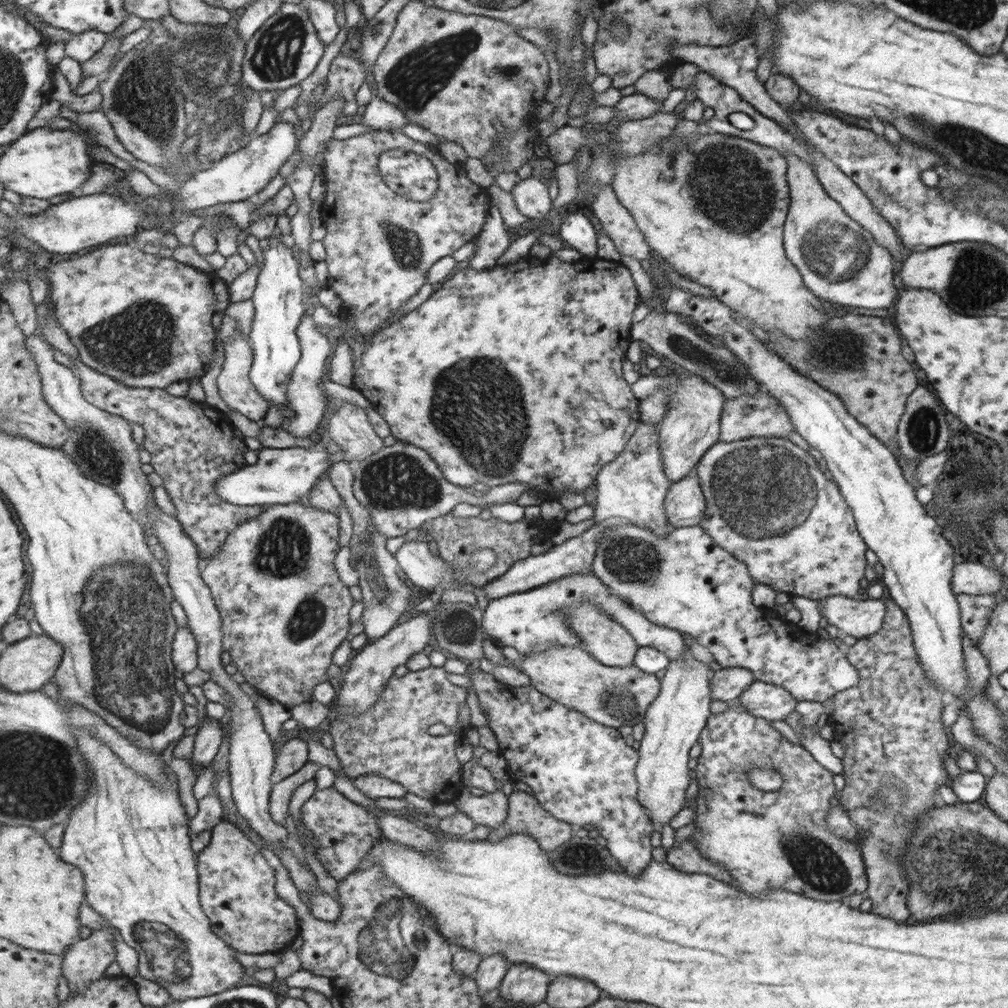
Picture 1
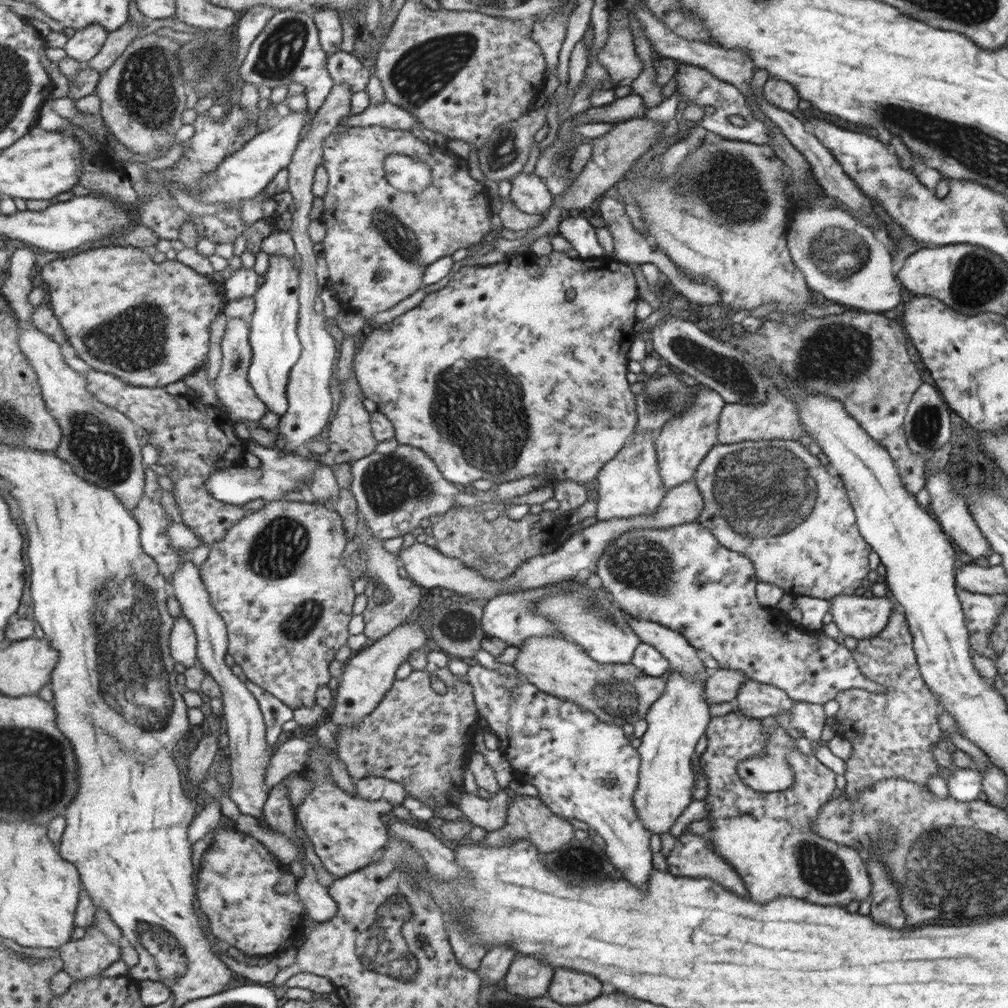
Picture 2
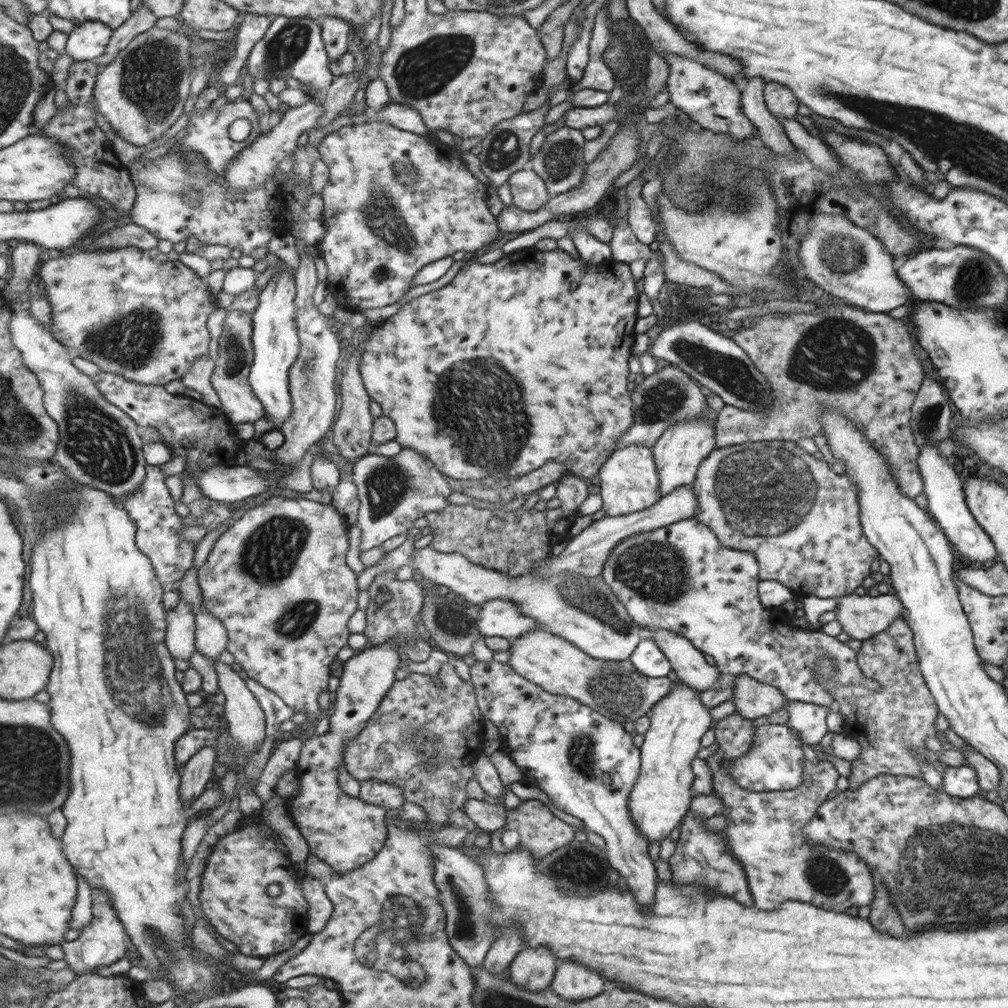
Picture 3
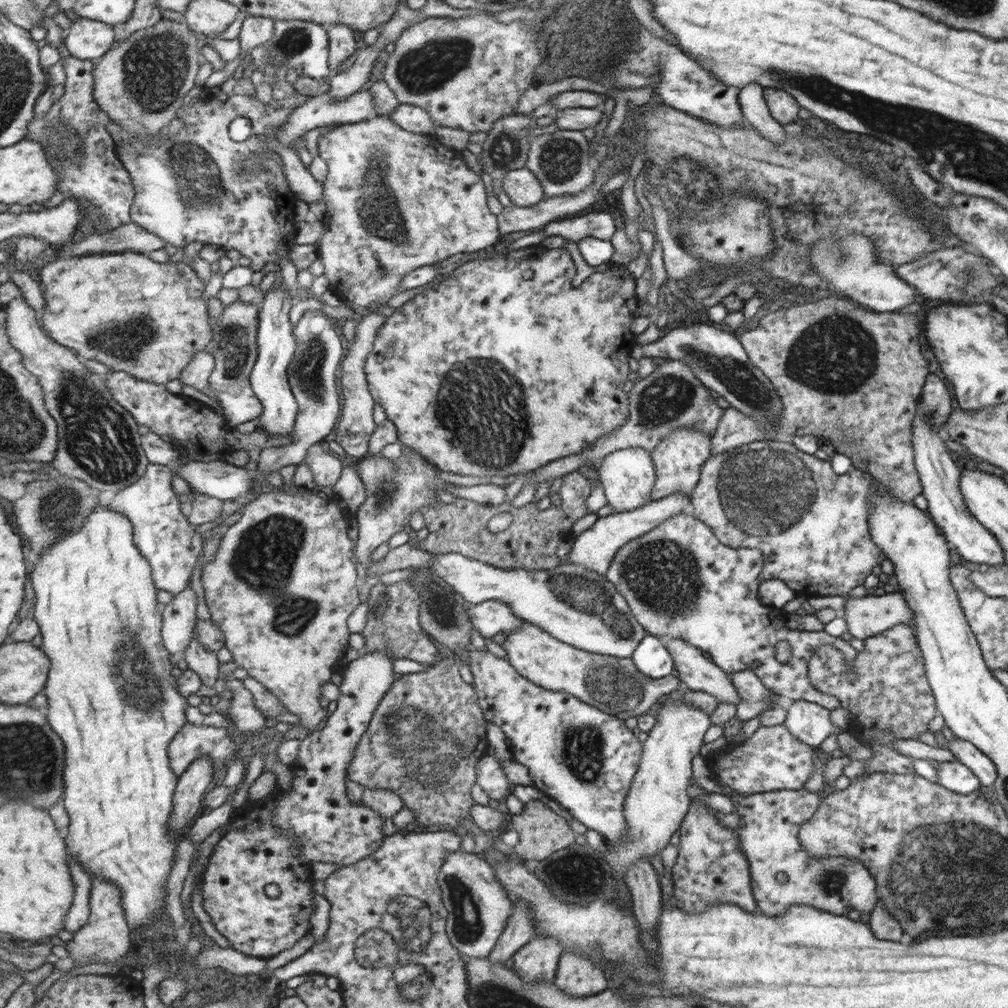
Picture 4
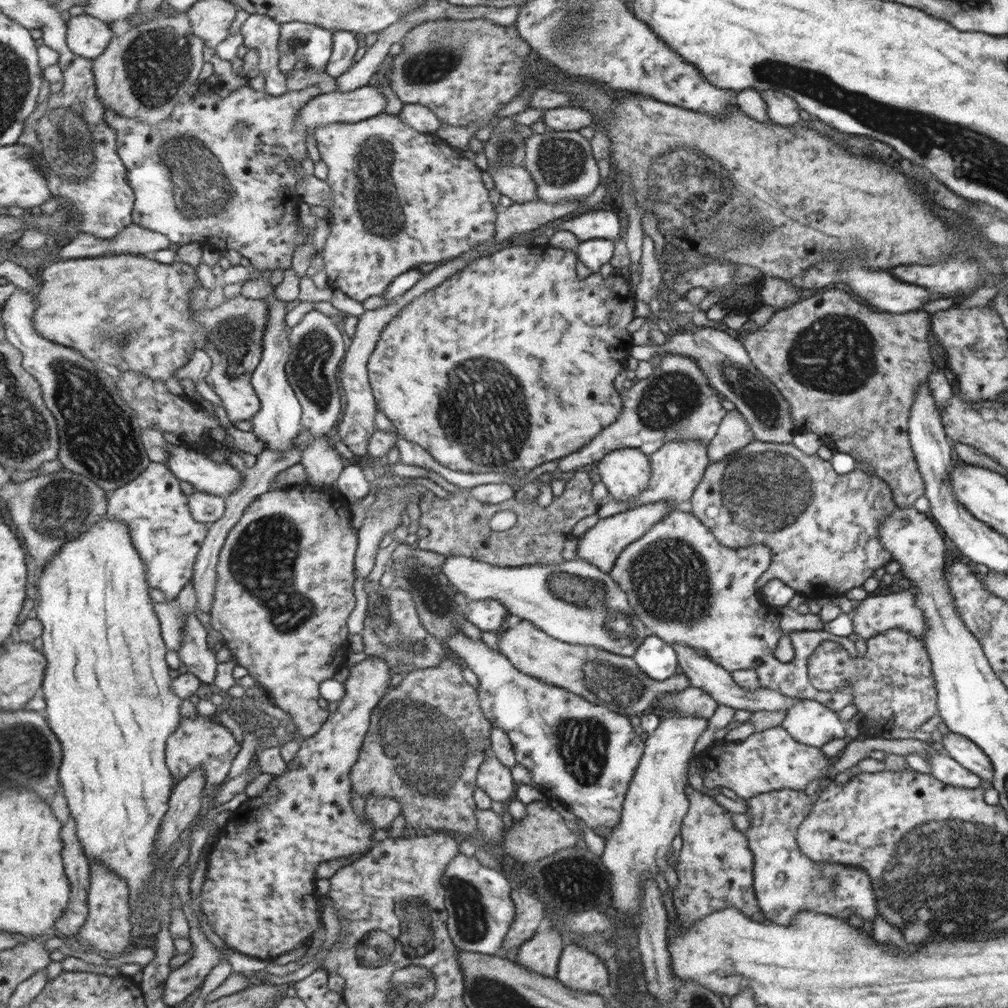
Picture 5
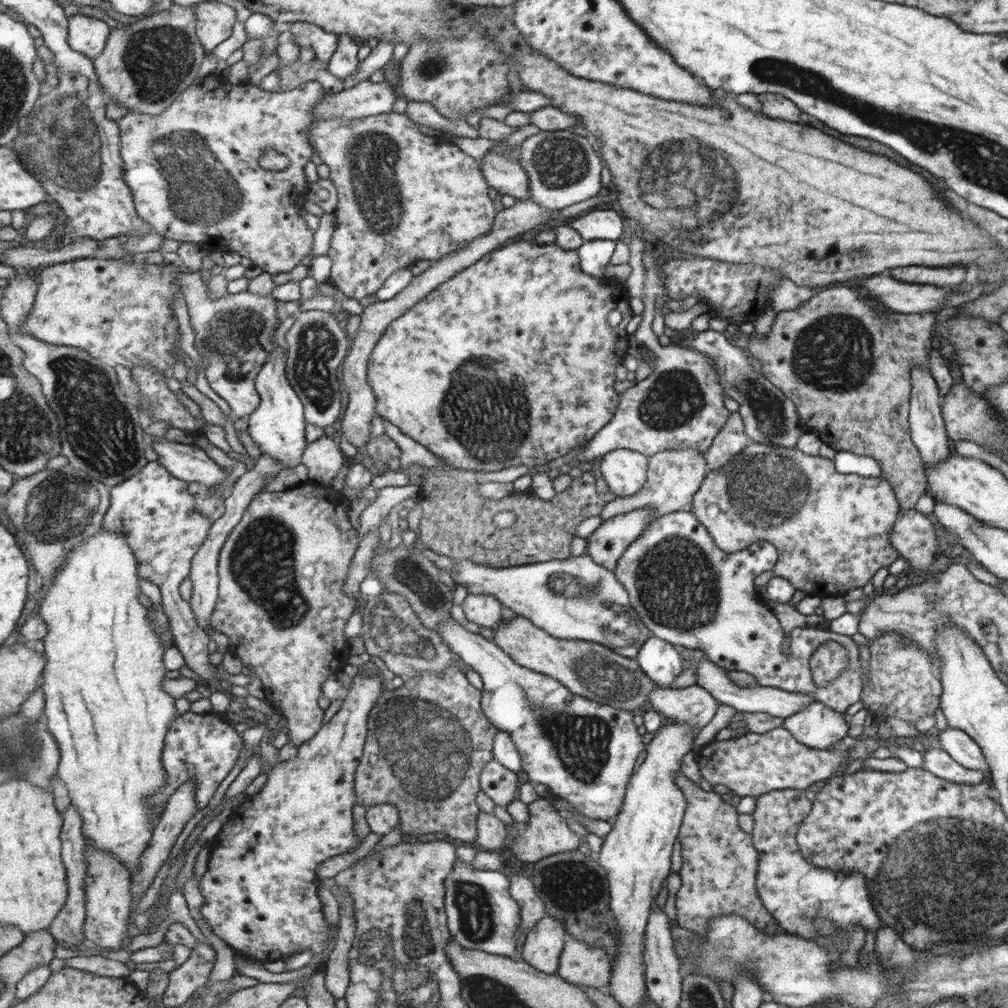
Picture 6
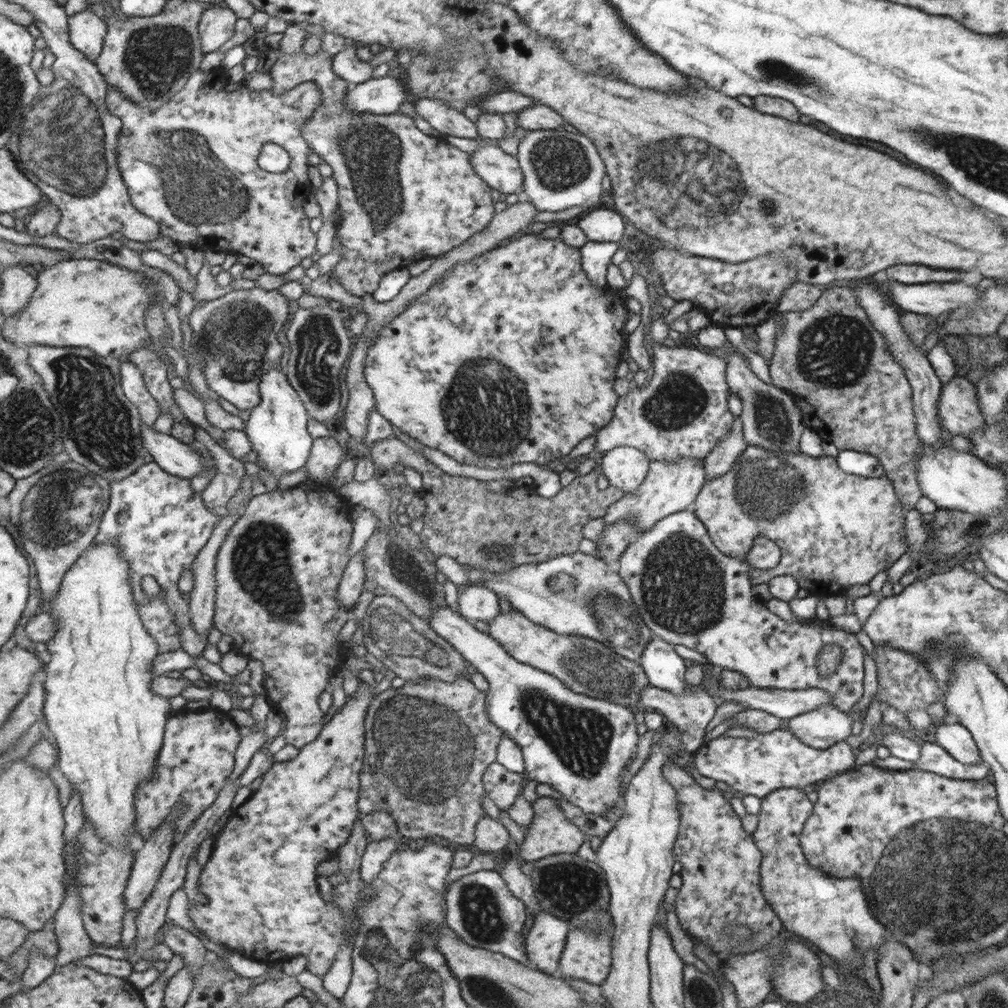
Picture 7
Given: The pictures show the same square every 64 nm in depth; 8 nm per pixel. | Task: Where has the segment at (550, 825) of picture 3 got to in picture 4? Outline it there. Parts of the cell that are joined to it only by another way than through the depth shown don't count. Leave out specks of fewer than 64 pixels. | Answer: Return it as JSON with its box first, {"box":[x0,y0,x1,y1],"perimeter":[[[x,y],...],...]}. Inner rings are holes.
{"box":[495,800,576,862],"perimeter":[[[530,800],[524,803],[519,814],[510,814],[508,821],[503,825],[502,831],[509,832],[509,830],[517,832],[517,844],[509,847],[501,844],[502,842],[495,842],[497,850],[501,850],[503,855],[515,856],[529,862],[543,860],[547,854],[553,854],[553,852],[569,847],[574,843],[576,837],[565,819],[553,813],[549,807],[539,800]]]}

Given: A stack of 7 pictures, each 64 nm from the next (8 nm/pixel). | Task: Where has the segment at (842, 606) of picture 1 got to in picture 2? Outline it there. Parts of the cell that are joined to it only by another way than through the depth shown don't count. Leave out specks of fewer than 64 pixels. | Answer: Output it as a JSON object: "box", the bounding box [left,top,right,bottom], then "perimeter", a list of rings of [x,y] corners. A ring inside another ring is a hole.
{"box":[828,595,898,641],"perimeter":[[[835,595],[828,601],[832,623],[857,641],[877,635],[886,626],[890,612],[898,609],[891,596]]]}

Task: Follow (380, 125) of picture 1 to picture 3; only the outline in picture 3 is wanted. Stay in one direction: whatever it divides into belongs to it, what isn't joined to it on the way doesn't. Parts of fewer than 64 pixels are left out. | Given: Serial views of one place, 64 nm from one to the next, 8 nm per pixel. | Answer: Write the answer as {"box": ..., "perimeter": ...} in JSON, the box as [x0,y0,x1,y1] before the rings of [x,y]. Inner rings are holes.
{"box":[331,102,431,135],"perimeter":[[[391,102],[378,111],[366,109],[365,112],[356,117],[346,117],[343,115],[339,117],[337,122],[331,124],[331,132],[337,132],[345,126],[363,124],[364,122],[373,120],[384,122],[395,128],[417,133],[419,135],[427,134],[428,131],[431,131],[424,125],[420,114],[416,110],[405,105]]]}

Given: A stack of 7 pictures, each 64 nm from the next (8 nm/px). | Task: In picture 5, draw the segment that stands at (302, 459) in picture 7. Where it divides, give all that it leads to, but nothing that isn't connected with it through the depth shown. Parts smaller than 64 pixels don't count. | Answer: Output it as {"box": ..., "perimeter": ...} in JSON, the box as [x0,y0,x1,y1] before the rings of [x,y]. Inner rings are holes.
{"box":[252,297,303,452],"perimeter":[[[269,297],[270,317],[264,334],[263,360],[255,370],[253,385],[262,401],[262,410],[252,419],[253,432],[267,443],[266,448],[289,452],[294,449],[293,440],[303,430],[302,404],[288,377],[287,366],[290,363],[294,346],[291,344],[290,329],[287,327],[287,302]]]}

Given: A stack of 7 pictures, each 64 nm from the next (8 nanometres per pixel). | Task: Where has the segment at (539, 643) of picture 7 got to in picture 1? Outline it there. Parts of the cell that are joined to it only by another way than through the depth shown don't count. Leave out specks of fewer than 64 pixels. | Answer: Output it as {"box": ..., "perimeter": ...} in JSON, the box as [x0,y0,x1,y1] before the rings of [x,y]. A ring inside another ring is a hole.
{"box":[515,646,661,728],"perimeter":[[[550,646],[547,650],[534,650],[517,660],[515,668],[523,672],[530,680],[532,687],[539,693],[544,694],[555,702],[576,710],[595,723],[605,727],[619,728],[621,726],[633,727],[642,722],[645,710],[653,703],[658,695],[661,682],[655,675],[644,673],[642,669],[632,666],[604,665],[595,660],[590,653],[585,652],[580,646]]]}

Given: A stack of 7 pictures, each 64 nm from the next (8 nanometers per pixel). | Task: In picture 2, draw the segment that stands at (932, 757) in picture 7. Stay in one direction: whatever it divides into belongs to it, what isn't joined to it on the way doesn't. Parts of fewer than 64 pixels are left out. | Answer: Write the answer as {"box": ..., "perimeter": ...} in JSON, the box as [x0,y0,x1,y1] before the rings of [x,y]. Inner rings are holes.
{"box":[945,767,982,802],"perimeter":[[[974,767],[946,772],[945,784],[949,797],[963,802],[975,800],[982,788],[981,776]]]}

